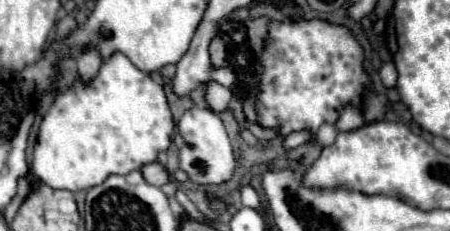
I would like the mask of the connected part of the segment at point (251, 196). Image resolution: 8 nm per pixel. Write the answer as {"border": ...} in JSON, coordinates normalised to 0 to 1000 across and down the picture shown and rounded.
{"border":[[[556,801],[533,810],[533,844],[538,844],[538,887],[542,896],[560,896],[560,905],[578,905],[582,913],[582,870],[578,870],[573,835]]]}

